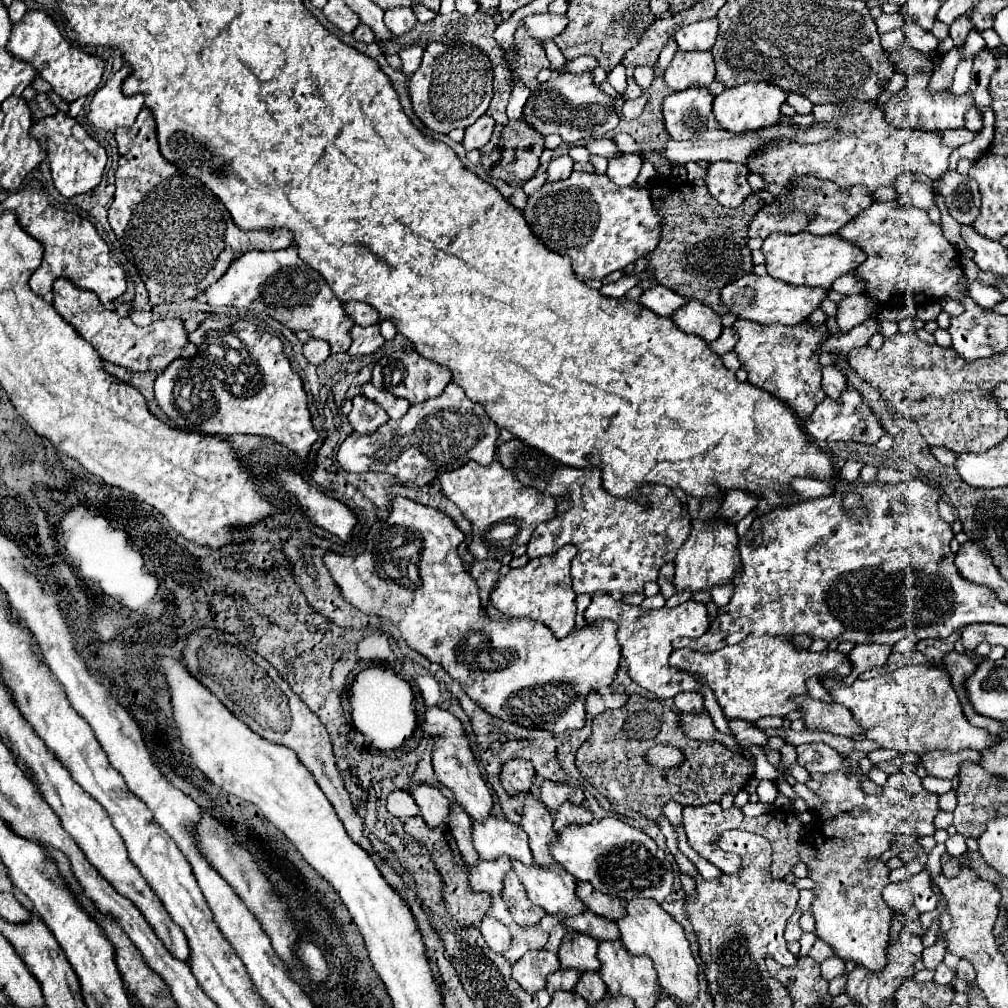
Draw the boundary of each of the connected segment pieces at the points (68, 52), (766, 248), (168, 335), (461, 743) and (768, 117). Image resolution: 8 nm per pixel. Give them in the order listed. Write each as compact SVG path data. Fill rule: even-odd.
M26 11L22 21L12 25L12 35L6 47L14 57L28 61L38 71L38 75L52 85L54 93L58 93L68 103L92 93L104 73L104 61L100 57L84 53L82 49L72 47L60 35L54 19L46 11Z
M808 231L796 235L772 233L768 239L764 239L762 251L766 255L768 275L786 281L790 285L806 285L806 287L832 287L832 283L840 275L854 271L860 263L866 261L866 253L860 247L844 241L840 235L818 237Z
M68 279L54 283L54 307L84 341L98 349L104 361L126 367L130 371L162 373L174 359L196 355L196 345L188 341L188 331L180 319L164 319L154 321L148 327L138 327L130 317L120 317L116 311L108 311L96 293L76 289L76 285L72 285ZM116 341L118 345L114 345Z
M426 707L422 731L434 739L432 765L434 765L438 781L456 795L456 801L464 807L464 811L474 821L484 821L484 817L490 813L490 807L492 807L492 795L490 795L486 783L482 781L482 773L478 769L478 763L474 759L470 741L464 733L460 719L456 719L450 711L444 711L440 707Z
M760 81L760 83L744 83L732 89L724 89L714 99L714 115L720 121L722 129L730 133L744 133L750 129L764 129L770 125L776 125L780 119L780 105L786 101L786 91L778 85Z

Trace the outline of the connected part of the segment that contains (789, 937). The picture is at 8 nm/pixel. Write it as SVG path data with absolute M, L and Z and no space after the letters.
M796 909L796 911L792 913L792 917L788 919L786 933L784 933L786 941L798 941L798 939L800 939L800 935L804 933L804 931L800 929L800 925L798 925L798 919L800 919L800 915L802 915L802 909Z

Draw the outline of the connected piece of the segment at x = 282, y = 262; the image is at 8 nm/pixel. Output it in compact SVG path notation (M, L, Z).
M294 247L282 249L282 251L250 251L244 253L242 257L238 257L236 261L232 261L228 273L224 273L224 277L220 281L216 281L214 285L210 285L204 295L208 297L208 305L232 305L232 307L244 307L244 309L254 309L260 313L266 313L270 317L274 317L276 321L280 321L282 325L286 325L292 331L308 331L314 339L324 339L330 343L332 353L346 353L350 349L350 329L354 327L354 321L346 315L344 311L344 303L332 293L332 289L328 287L326 279L314 271L312 267L308 267L300 257L298 251Z

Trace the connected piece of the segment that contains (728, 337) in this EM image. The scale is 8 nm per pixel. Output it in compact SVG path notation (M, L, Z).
M726 327L726 329L722 331L722 335L720 335L714 343L710 343L710 349L712 349L714 353L718 353L718 355L724 355L724 353L732 351L734 345L736 345L736 331L734 331L732 327Z

